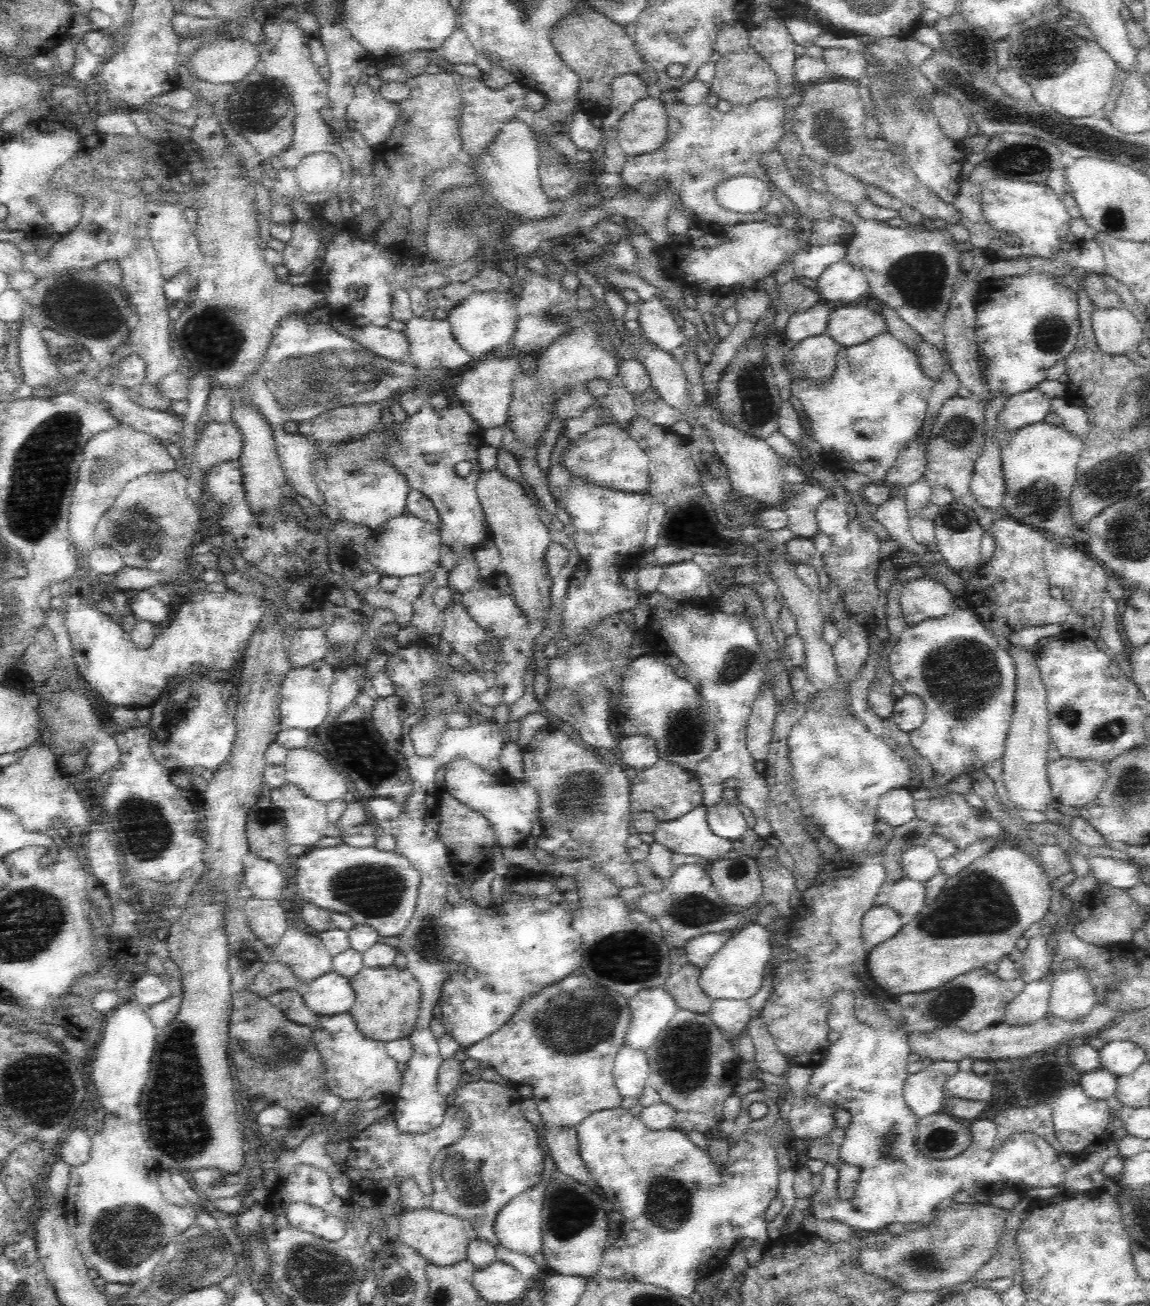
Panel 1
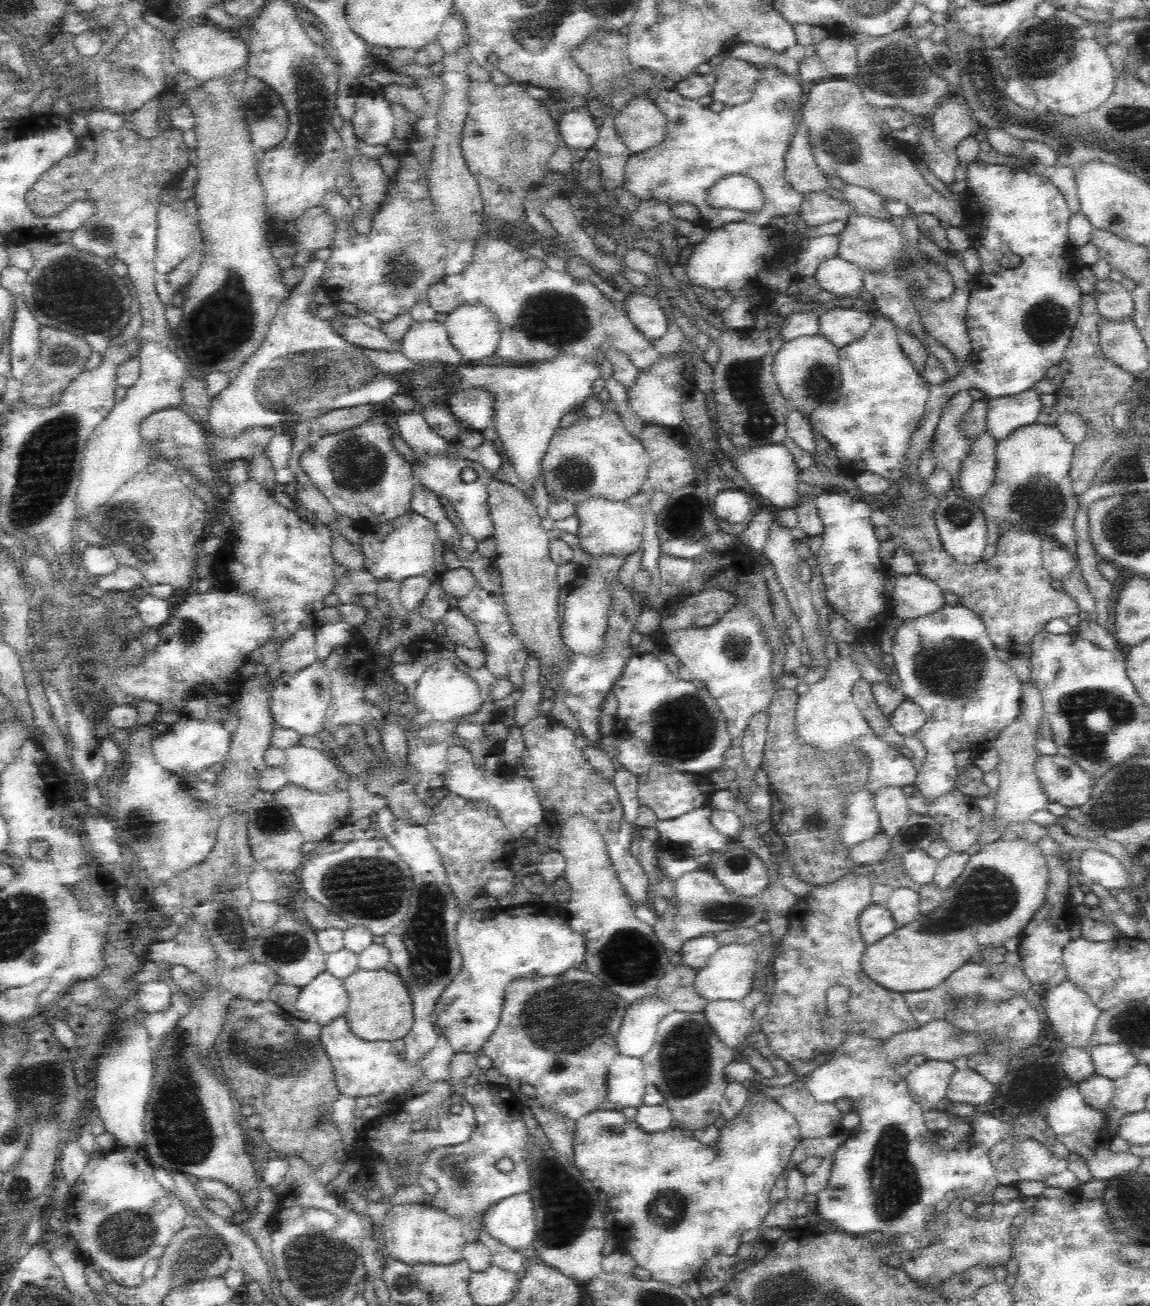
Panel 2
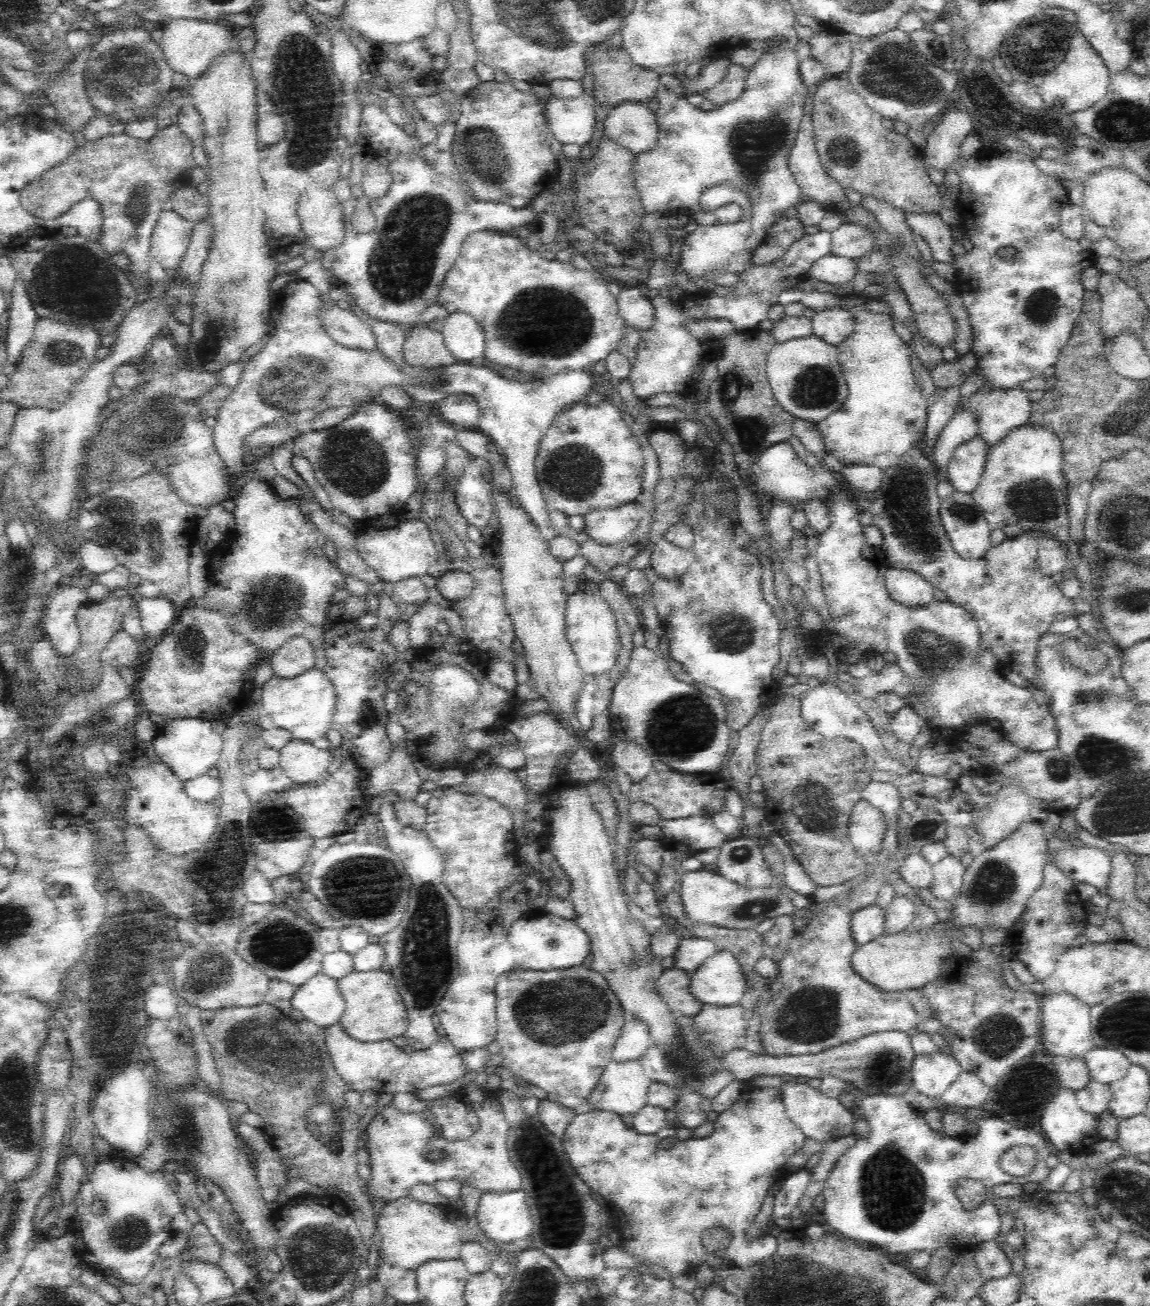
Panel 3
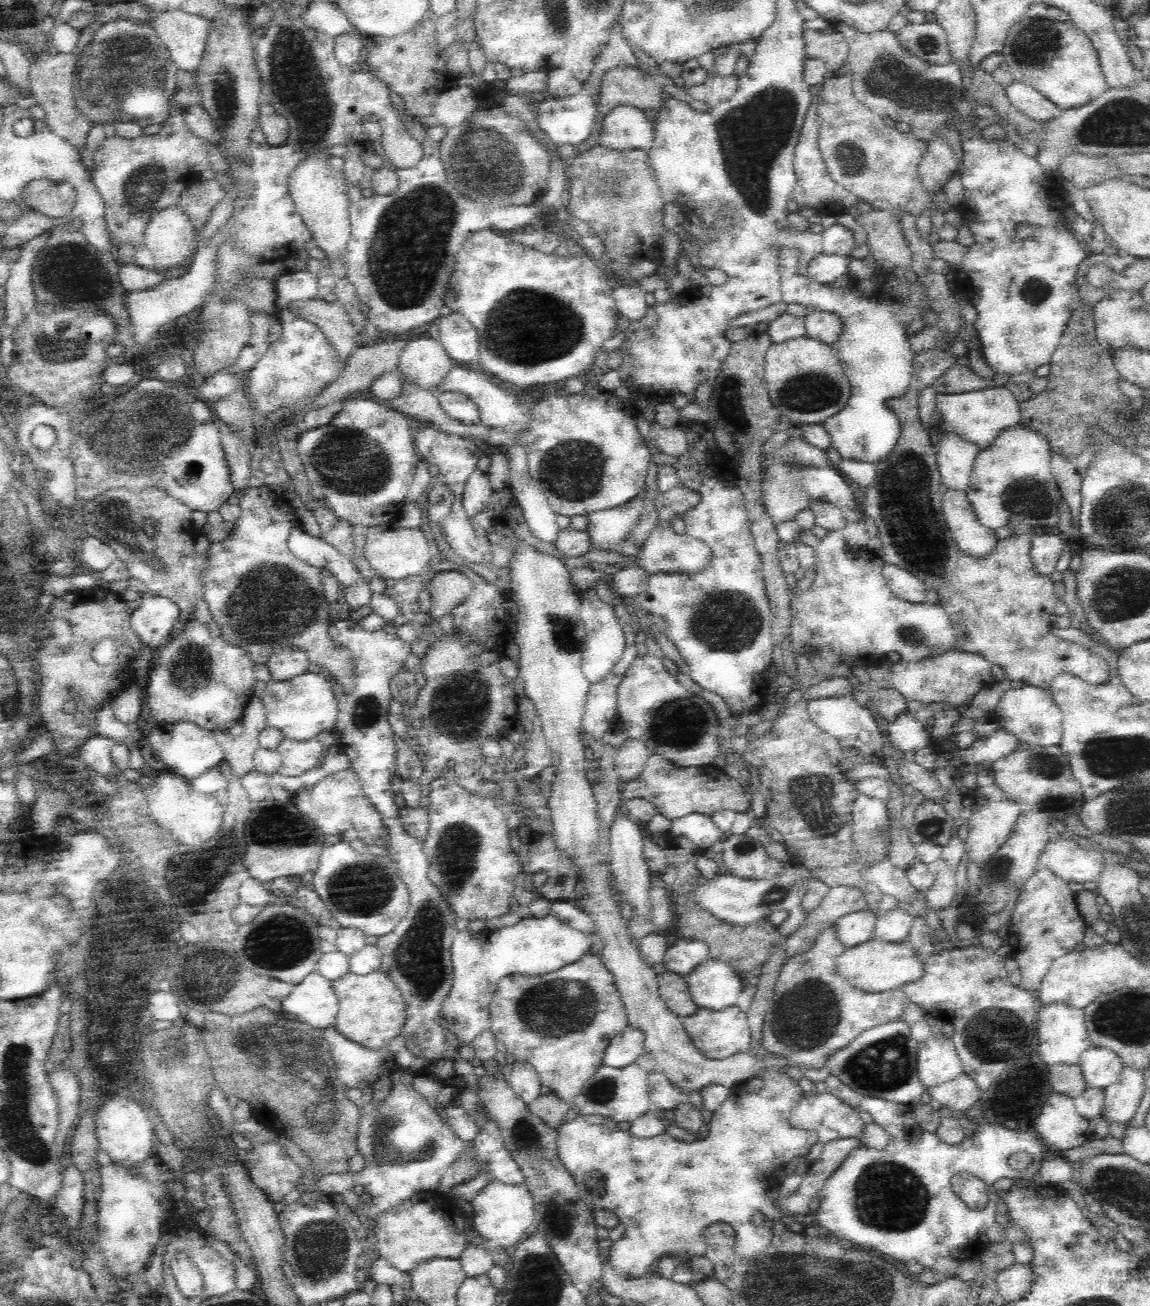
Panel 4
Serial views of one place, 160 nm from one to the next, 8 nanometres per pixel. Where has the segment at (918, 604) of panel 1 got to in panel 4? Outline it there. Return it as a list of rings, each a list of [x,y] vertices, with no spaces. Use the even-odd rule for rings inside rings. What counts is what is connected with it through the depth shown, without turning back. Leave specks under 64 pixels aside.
[[[884,562],[883,575],[894,596],[911,603],[924,603],[927,588],[918,577],[895,564]]]

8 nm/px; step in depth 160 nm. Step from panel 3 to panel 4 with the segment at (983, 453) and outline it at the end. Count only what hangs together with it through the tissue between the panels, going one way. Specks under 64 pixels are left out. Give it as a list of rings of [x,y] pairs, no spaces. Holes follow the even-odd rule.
[[[947,431],[941,436],[935,448],[941,483],[948,489],[968,489],[972,466],[980,447],[952,431]]]

